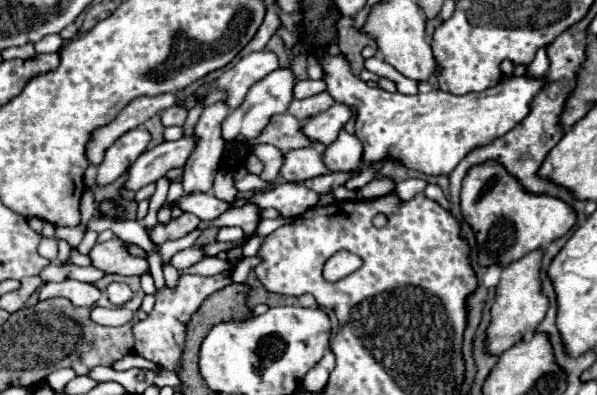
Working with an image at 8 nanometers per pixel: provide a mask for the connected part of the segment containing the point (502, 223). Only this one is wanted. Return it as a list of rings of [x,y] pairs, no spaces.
[[[493,161],[473,167],[465,177],[461,189],[461,215],[475,233],[477,263],[481,267],[505,267],[535,249],[545,249],[551,241],[563,237],[577,221],[575,213],[561,199],[523,191],[519,181]]]

